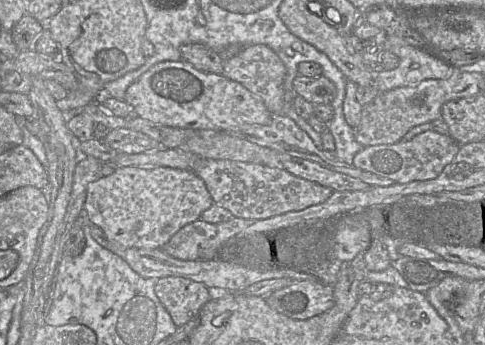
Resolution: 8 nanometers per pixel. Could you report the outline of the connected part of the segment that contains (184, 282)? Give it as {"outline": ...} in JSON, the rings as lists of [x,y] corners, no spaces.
{"outline":[[[181,276],[159,278],[155,293],[177,327],[199,317],[202,307],[212,299],[206,285]]]}

